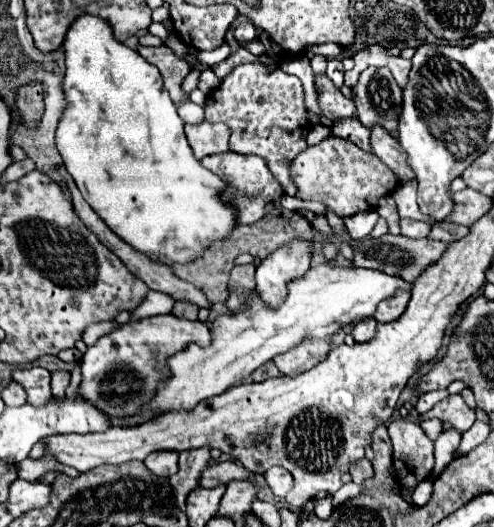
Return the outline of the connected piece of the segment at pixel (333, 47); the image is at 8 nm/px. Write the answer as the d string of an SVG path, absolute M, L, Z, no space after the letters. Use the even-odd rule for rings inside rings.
M327 43L307 47L307 49L305 49L305 55L307 55L309 59L311 59L313 55L325 55L327 59L331 59L331 57L337 57L337 55L341 55L343 51L345 51L344 47L334 43Z

